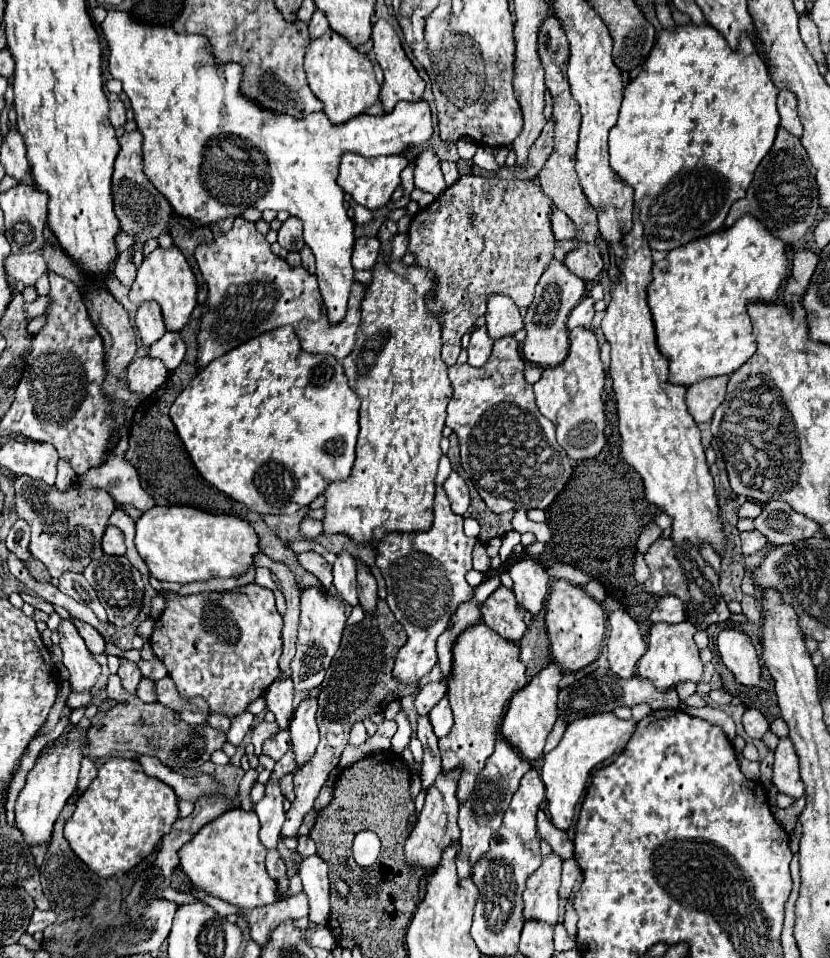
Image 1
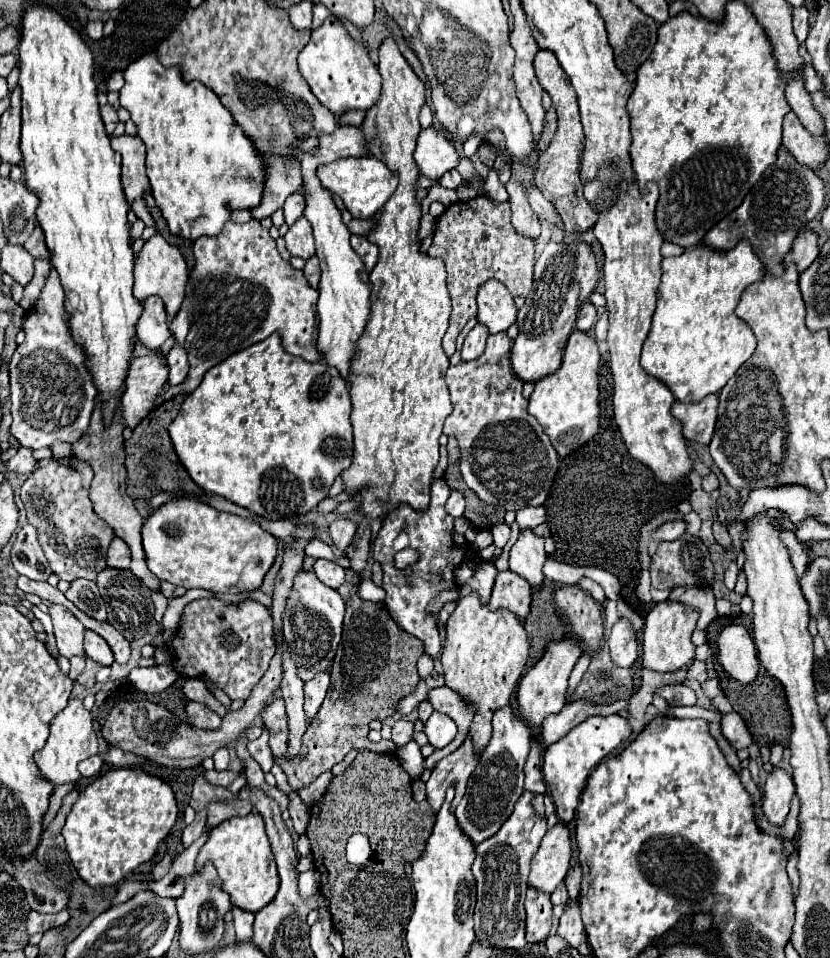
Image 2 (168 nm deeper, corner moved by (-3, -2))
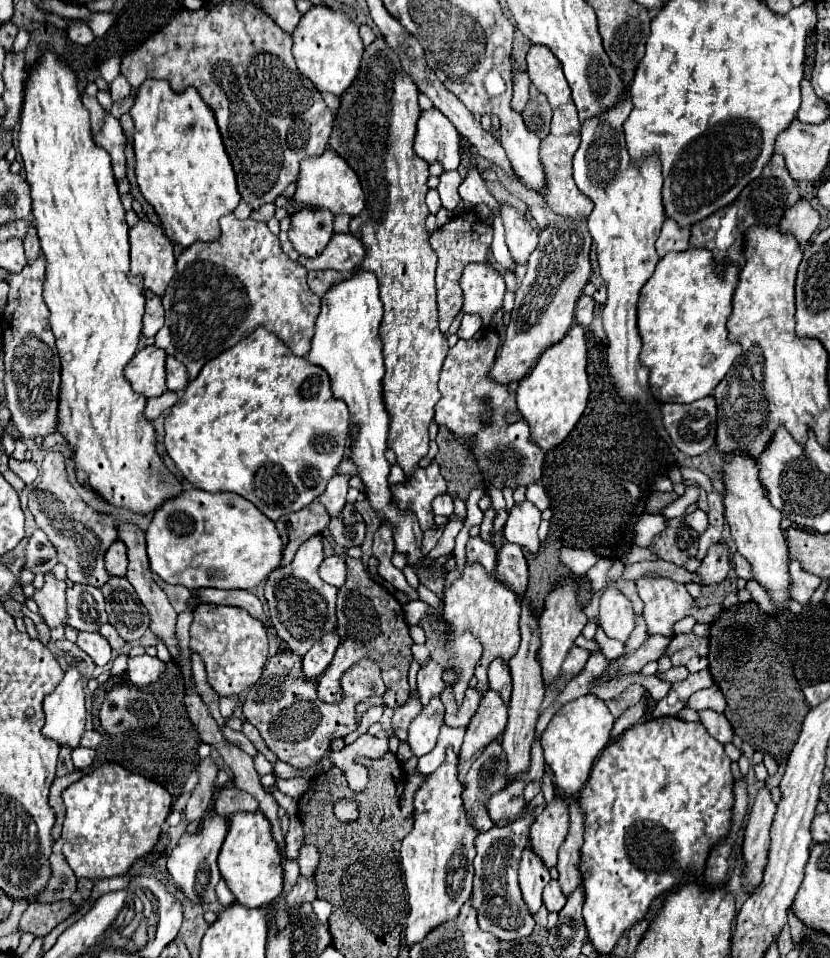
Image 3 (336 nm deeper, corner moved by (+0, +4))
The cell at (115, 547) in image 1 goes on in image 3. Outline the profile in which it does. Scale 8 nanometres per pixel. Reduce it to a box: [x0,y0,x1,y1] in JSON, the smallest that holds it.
[104,541,128,577]

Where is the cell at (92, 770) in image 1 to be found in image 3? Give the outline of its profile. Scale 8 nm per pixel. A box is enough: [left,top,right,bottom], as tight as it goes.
[72,747,96,769]

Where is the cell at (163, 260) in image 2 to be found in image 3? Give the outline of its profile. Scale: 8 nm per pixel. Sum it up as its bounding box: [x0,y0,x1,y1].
[130,219,176,295]

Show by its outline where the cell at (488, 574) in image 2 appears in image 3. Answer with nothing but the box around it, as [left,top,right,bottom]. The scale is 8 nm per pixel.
[466,535,496,573]

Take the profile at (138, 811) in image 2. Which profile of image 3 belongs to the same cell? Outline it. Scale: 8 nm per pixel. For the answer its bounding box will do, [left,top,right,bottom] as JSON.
[62,763,172,881]

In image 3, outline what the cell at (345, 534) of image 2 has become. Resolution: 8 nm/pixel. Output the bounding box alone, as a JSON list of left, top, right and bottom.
[318,475,352,515]

